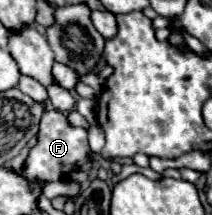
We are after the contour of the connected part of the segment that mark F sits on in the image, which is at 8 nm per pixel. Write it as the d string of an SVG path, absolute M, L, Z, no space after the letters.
M45 110L40 121L40 133L38 133L38 143L32 147L32 151L28 153L26 161L24 161L24 173L28 179L38 179L38 181L60 181L66 179L68 173L74 167L80 167L72 179L76 183L82 183L88 173L92 163L86 159L86 155L90 153L88 147L88 131L84 127L70 127L66 115L58 110Z

